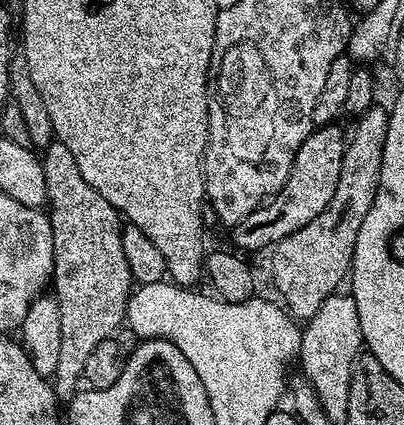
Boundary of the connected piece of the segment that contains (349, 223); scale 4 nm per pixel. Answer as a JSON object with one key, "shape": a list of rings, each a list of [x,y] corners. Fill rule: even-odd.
{"shape":[[[380,106],[368,108],[355,121],[356,129],[350,132],[350,139],[347,141],[342,158],[342,170],[338,190],[334,190],[334,198],[314,222],[302,226],[302,230],[294,230],[286,238],[282,238],[271,249],[272,255],[272,276],[276,279],[276,288],[284,295],[283,303],[287,311],[293,317],[301,321],[308,321],[314,314],[318,314],[318,306],[326,302],[337,291],[340,283],[345,283],[352,267],[354,258],[354,242],[358,242],[358,230],[365,220],[370,206],[374,206],[374,194],[378,194],[378,182],[382,170],[382,150],[386,146],[386,130],[388,129],[388,112],[380,109]]]}

